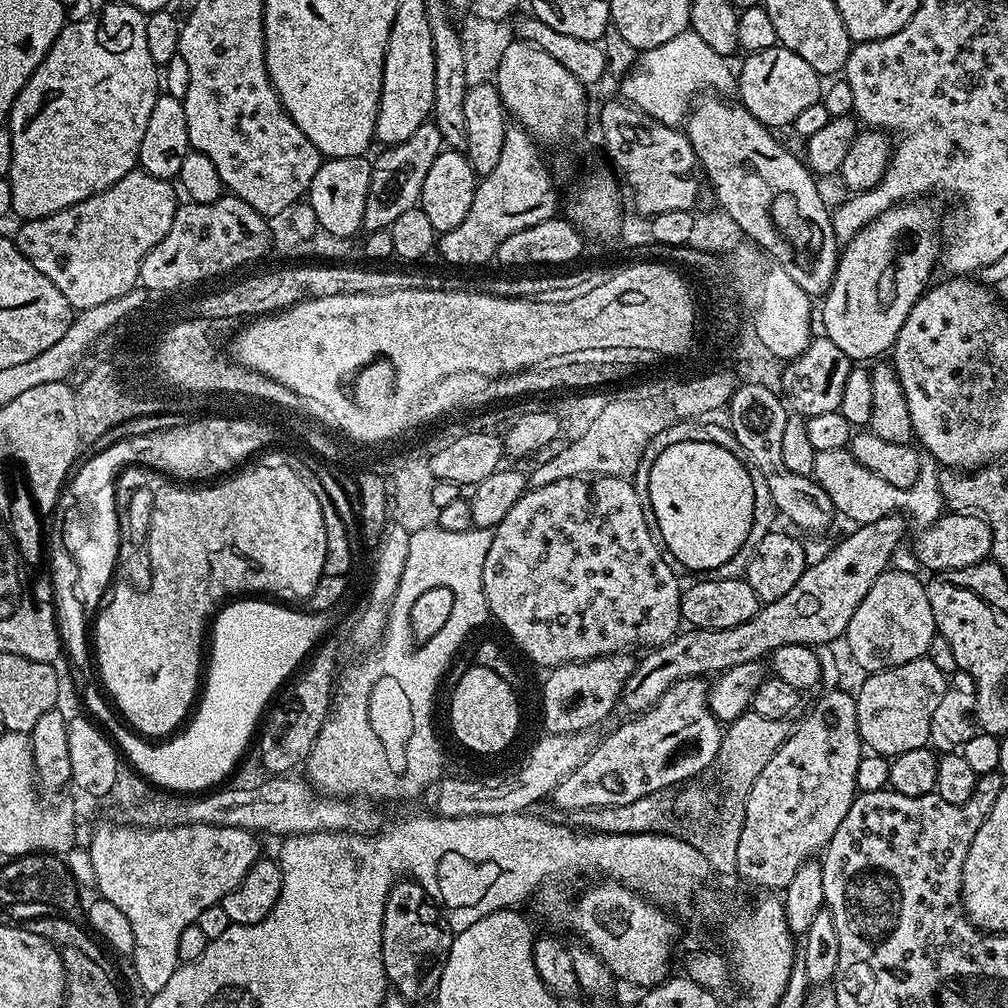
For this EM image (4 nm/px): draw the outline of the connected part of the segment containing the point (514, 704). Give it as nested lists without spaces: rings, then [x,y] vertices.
[[[471,666],[460,676],[456,689],[452,692],[452,709],[448,716],[452,719],[452,732],[472,752],[500,752],[516,736],[520,728],[520,704],[516,701],[517,689],[507,684],[494,670]]]

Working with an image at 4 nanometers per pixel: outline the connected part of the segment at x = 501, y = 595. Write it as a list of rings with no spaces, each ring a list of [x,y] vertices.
[[[597,476],[595,478],[566,478],[562,482],[550,482],[550,486],[533,487],[525,491],[523,498],[514,502],[510,514],[497,524],[490,542],[490,550],[484,559],[482,570],[484,593],[489,613],[506,631],[512,640],[533,660],[541,664],[544,670],[551,670],[560,664],[577,664],[583,660],[593,660],[599,656],[615,656],[627,653],[628,648],[651,650],[668,643],[682,628],[680,615],[681,581],[673,574],[663,561],[661,545],[650,527],[649,517],[639,504],[633,481],[619,476]]]

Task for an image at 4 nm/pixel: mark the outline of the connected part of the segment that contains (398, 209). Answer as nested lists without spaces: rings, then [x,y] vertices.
[[[426,122],[406,138],[406,142],[385,147],[380,157],[372,160],[370,174],[370,190],[366,194],[366,210],[364,211],[365,233],[382,232],[392,227],[394,221],[406,210],[417,207],[422,194],[422,182],[426,182],[426,174],[430,174],[430,166],[434,166],[434,158],[444,148],[442,134],[438,134],[438,126],[434,122]]]

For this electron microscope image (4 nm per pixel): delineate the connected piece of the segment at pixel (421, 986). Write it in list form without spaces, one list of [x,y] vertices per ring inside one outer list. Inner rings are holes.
[[[411,878],[397,880],[384,903],[382,918],[382,962],[394,991],[409,1002],[433,999],[453,943],[454,932],[445,913],[424,893],[424,887]]]

